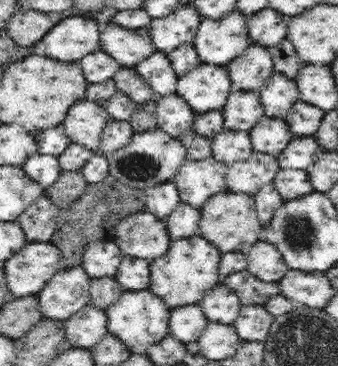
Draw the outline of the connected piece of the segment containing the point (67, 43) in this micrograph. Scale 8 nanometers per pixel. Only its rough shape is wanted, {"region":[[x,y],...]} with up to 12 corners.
{"region":[[94,18],[60,20],[42,38],[46,57],[80,62],[100,50]]}

